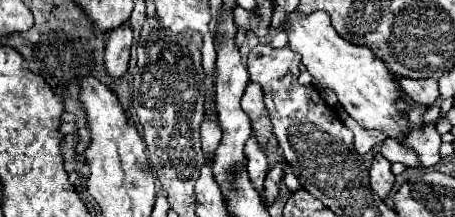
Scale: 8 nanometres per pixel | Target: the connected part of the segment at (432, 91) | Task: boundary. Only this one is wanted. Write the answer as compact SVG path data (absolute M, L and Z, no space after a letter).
M401 77L399 85L415 103L433 105L433 101L439 97L439 87L437 87L435 79L405 79L405 77Z

